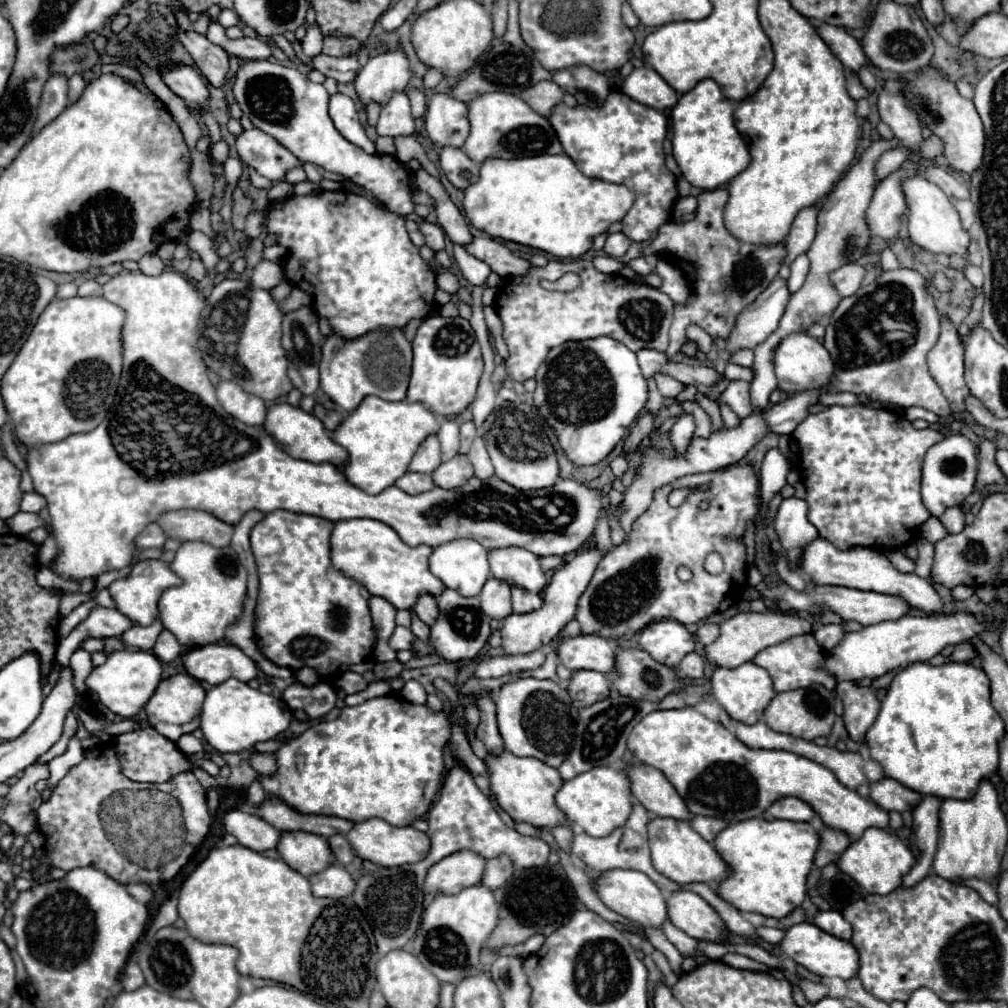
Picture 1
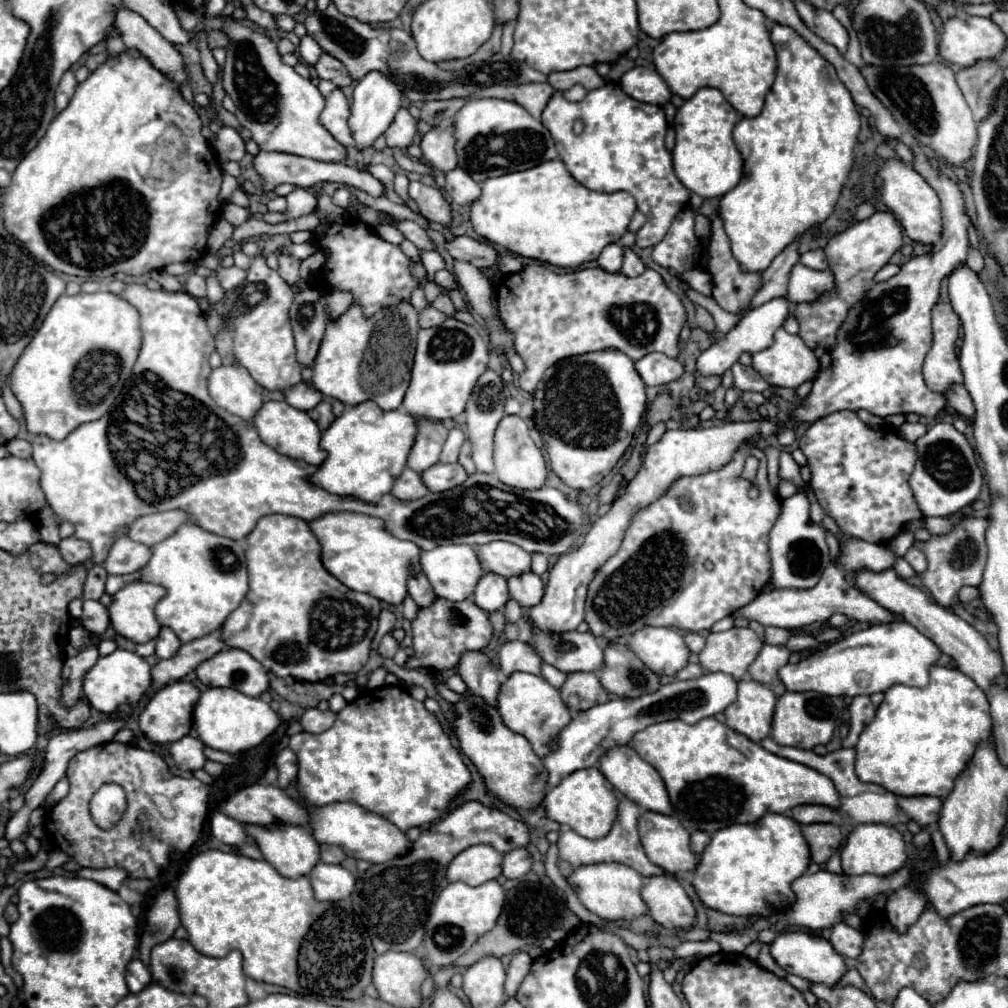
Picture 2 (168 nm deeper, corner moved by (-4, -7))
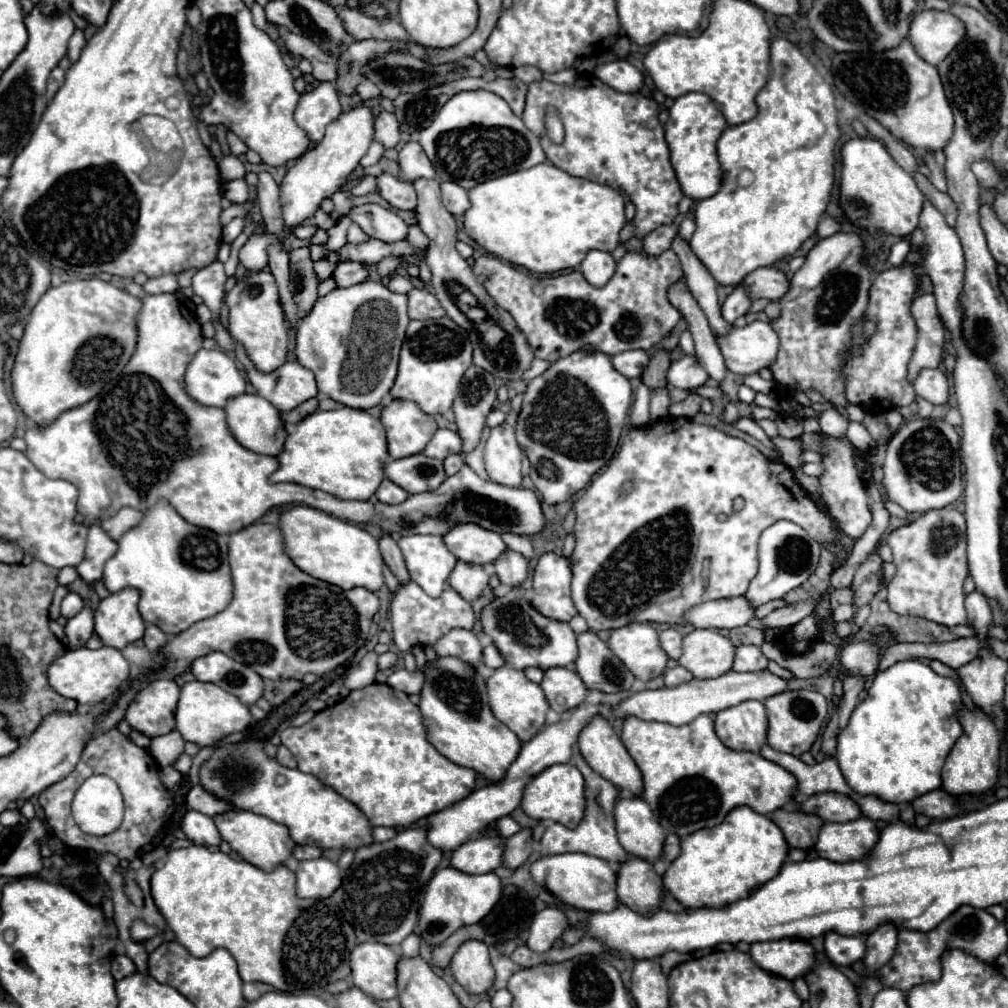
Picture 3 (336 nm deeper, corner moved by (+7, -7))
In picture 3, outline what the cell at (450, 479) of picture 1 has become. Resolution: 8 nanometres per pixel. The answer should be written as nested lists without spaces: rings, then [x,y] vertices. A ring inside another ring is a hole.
[[[425,454],[389,460],[385,466],[385,476],[393,478],[393,482],[397,482],[397,486],[409,494],[437,490],[437,486],[441,486],[441,482],[447,478],[443,462]]]

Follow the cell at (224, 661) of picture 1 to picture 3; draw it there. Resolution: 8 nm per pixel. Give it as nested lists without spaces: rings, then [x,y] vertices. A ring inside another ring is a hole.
[[[211,652],[197,658],[191,664],[191,672],[199,682],[213,682],[249,706],[255,704],[263,692],[261,676],[223,652]]]

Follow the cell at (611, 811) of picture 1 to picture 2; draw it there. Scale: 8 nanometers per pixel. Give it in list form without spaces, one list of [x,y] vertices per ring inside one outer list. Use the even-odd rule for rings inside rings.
[[[584,768],[572,772],[552,790],[546,790],[542,806],[550,820],[570,826],[578,834],[584,834],[584,838],[602,838],[616,820],[618,798],[598,768]]]

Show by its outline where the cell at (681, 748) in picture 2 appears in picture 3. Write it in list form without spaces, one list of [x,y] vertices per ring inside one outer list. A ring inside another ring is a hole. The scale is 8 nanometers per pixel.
[[[701,714],[691,724],[671,726],[665,722],[641,722],[627,718],[621,740],[643,774],[643,800],[665,828],[689,836],[701,828],[717,826],[737,806],[749,806],[759,814],[771,814],[797,794],[797,778],[775,762],[755,752],[727,748],[713,730],[713,720]]]

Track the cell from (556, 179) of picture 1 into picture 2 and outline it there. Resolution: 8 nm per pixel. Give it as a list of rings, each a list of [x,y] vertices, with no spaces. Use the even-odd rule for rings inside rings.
[[[550,160],[530,170],[488,178],[480,186],[482,186],[482,196],[470,208],[470,220],[476,234],[492,244],[510,250],[512,254],[548,262],[558,268],[578,268],[586,262],[596,260],[604,246],[614,244],[622,238],[636,210],[636,202],[628,192],[604,194],[604,192],[592,192],[586,186],[578,184],[568,174],[562,160]]]

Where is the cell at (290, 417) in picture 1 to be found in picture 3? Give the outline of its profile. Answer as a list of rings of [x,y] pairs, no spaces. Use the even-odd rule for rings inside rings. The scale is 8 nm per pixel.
[[[241,394],[227,402],[225,412],[227,412],[229,428],[241,446],[257,454],[269,454],[269,456],[281,454],[285,446],[287,430],[285,430],[285,422],[279,416],[279,410],[269,400],[261,398],[259,394]]]

